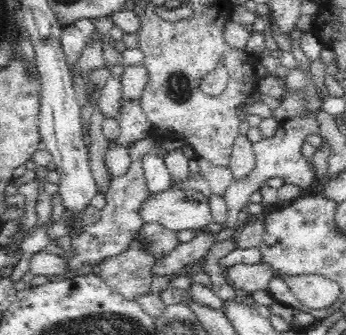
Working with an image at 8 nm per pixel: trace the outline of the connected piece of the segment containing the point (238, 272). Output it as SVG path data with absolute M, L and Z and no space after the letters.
M258 261L252 265L234 264L226 272L229 281L234 287L244 289L244 291L266 291L268 289L270 278L277 273L263 261Z

